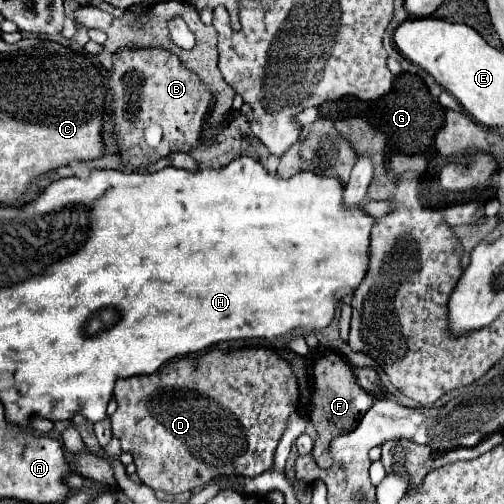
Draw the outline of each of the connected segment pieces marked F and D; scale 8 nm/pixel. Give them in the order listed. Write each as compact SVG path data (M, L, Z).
M324 350L314 356L314 394L312 394L312 410L310 410L308 418L312 420L312 424L318 432L312 456L316 458L316 462L322 468L328 468L332 464L332 458L328 454L330 440L334 436L340 436L342 432L354 430L356 424L360 422L362 414L372 404L374 404L374 398L364 388L358 386L352 368L348 366L348 362L342 356L338 356L332 350Z
M210 348L188 356L196 358L172 358L154 374L124 378L114 386L118 410L110 416L112 432L120 438L122 450L134 456L142 484L166 494L182 494L222 476L254 478L272 468L274 450L298 404L298 380L288 362L270 348L240 348L232 352Z

